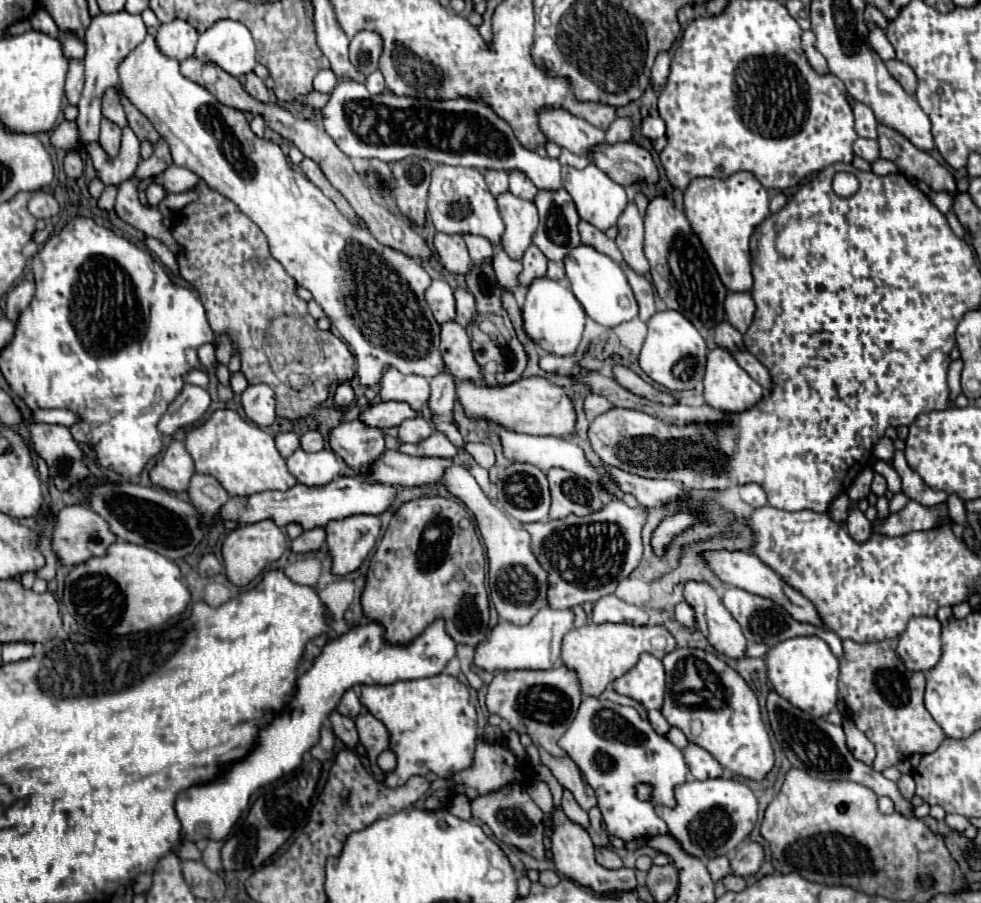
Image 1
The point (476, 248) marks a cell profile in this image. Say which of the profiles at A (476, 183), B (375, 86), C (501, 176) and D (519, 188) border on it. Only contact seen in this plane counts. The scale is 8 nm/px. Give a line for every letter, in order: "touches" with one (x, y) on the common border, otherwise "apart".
A: touches (480, 235)
B: apart
C: apart
D: apart

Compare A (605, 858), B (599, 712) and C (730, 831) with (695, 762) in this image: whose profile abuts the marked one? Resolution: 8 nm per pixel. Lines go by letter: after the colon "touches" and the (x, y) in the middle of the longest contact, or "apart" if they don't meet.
A: apart
B: touches (686, 764)
C: touches (708, 778)

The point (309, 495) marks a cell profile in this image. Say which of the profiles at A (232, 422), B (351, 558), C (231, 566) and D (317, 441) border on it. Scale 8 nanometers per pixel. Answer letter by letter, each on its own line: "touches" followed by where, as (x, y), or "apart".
A: touches (264, 491)
B: touches (352, 515)
C: touches (261, 521)
D: apart

